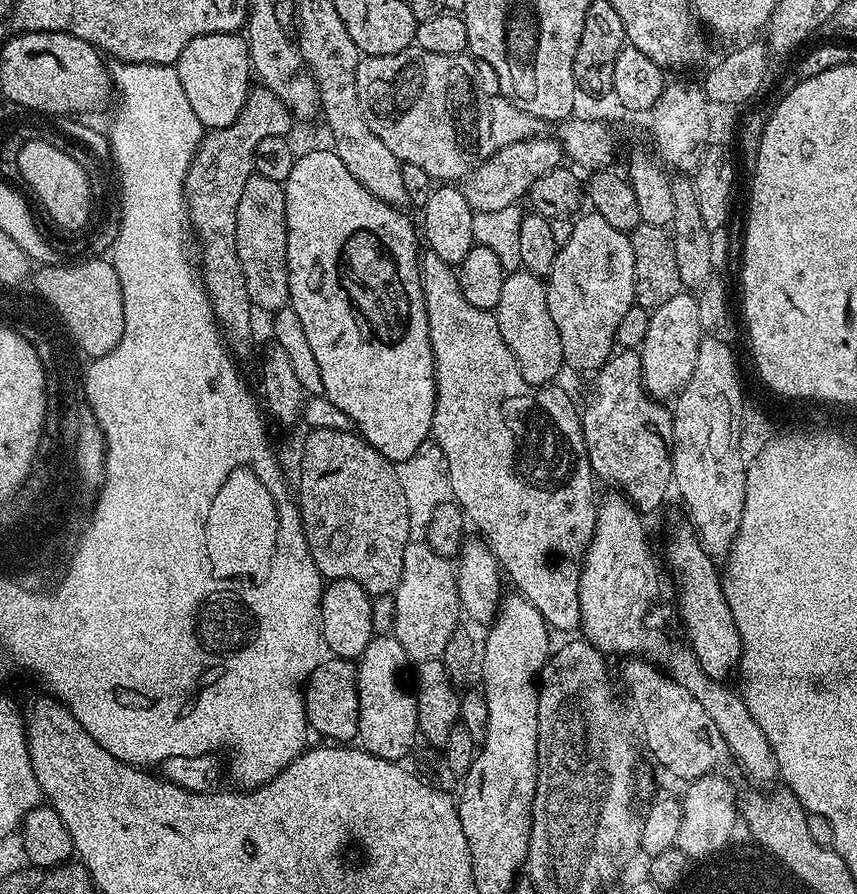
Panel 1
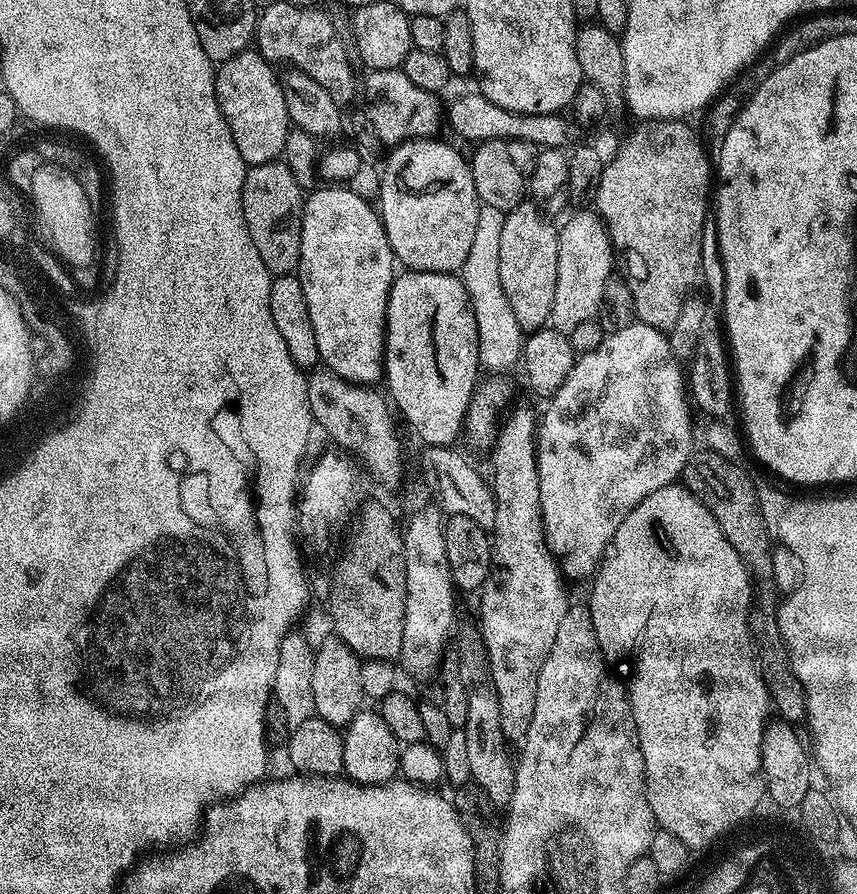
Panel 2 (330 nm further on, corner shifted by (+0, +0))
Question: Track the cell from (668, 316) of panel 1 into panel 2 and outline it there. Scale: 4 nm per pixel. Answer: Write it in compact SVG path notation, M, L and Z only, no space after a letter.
M639 322L609 331L604 341L594 350L579 353L570 374L562 382L558 391L550 397L547 404L548 409L545 410L544 417L542 415L539 417L536 436L536 469L540 487L540 505L544 514L544 532L548 545L567 579L569 581L580 580L583 576L591 577L599 568L600 559L604 557L608 543L614 538L614 530L622 526L622 518L626 518L626 514L630 514L630 510L634 510L634 506L638 506L642 498L654 494L654 490L662 490L662 486L675 484L681 479L686 462L694 455L694 447L692 448L693 409L690 407L690 397L686 391L685 373L676 355L672 353L672 347L668 345L667 335L659 328Z

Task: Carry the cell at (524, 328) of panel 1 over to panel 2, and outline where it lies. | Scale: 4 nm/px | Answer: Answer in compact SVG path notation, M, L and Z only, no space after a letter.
M525 202L507 213L502 222L502 238L498 253L498 274L502 278L502 290L506 290L506 298L510 301L510 310L514 310L514 318L518 326L526 334L537 332L551 321L554 306L554 286L558 282L558 242L557 229L551 228L544 212L532 202Z

